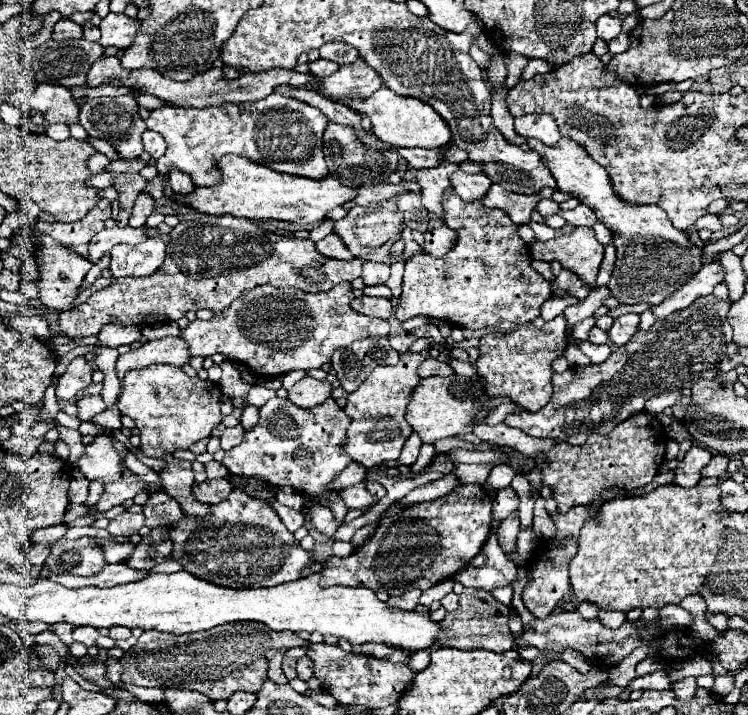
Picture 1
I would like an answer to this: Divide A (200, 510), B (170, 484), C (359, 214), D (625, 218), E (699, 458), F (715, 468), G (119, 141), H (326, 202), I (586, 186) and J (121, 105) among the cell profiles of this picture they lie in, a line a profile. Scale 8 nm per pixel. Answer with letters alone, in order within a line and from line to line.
A B
C
D I
E
F
G J
H

